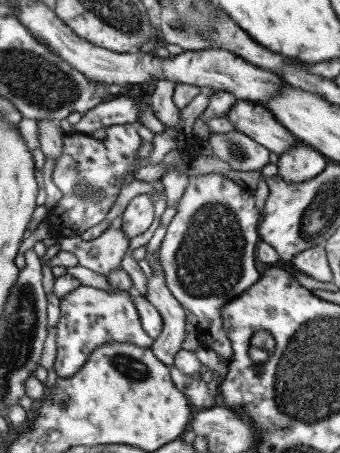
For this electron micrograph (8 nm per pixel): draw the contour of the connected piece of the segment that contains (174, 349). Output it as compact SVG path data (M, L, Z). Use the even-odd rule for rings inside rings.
M160 249L154 253L154 261L151 264L155 273L150 277L148 285L148 298L157 306L165 318L163 335L155 340L153 349L168 366L176 366L176 356L184 351L184 344L187 343L188 333L186 322L188 322L189 310L176 297L168 284L168 275Z

